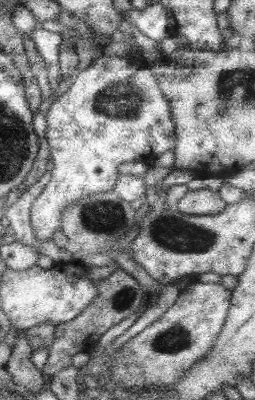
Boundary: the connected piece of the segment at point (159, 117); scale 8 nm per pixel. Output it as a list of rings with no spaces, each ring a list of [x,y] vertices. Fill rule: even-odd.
[[[98,53],[94,56],[91,63],[86,66],[82,71],[75,73],[72,76],[72,84],[68,86],[68,90],[62,94],[59,98],[56,98],[52,105],[48,107],[45,115],[46,121],[46,134],[45,139],[49,146],[49,159],[52,160],[52,170],[50,171],[50,181],[42,187],[42,190],[38,193],[38,196],[34,198],[31,204],[29,217],[30,227],[33,231],[33,236],[36,240],[48,241],[51,240],[52,235],[60,227],[60,216],[62,216],[62,210],[66,206],[70,206],[74,200],[78,198],[84,198],[84,196],[90,196],[90,194],[98,194],[98,192],[112,191],[116,178],[118,178],[118,171],[116,168],[120,164],[126,164],[126,162],[144,162],[146,165],[151,165],[152,161],[162,152],[166,150],[172,150],[174,146],[174,123],[172,123],[172,117],[170,117],[170,104],[168,100],[162,95],[162,92],[158,89],[156,78],[152,74],[152,71],[147,66],[138,66],[136,62],[128,60],[128,56],[105,56]]]

